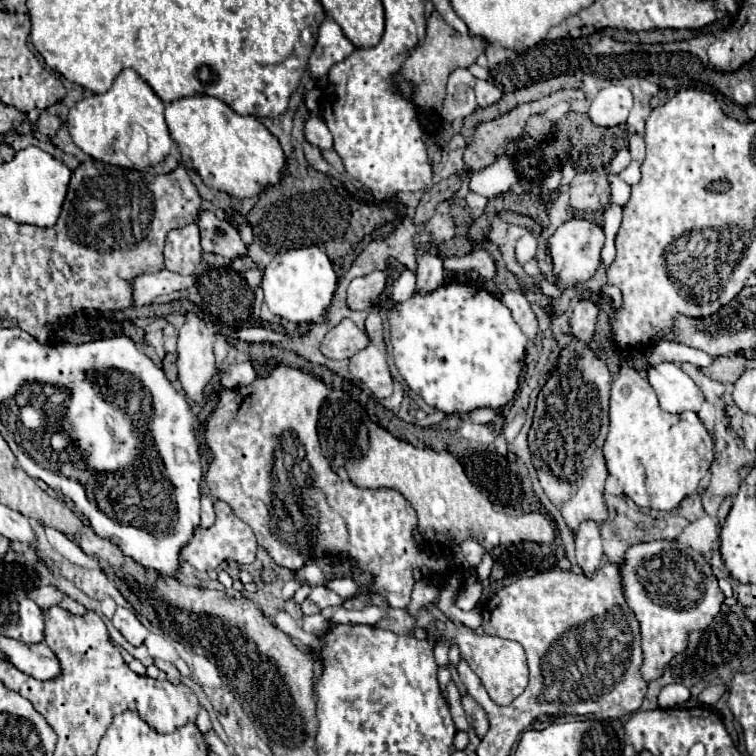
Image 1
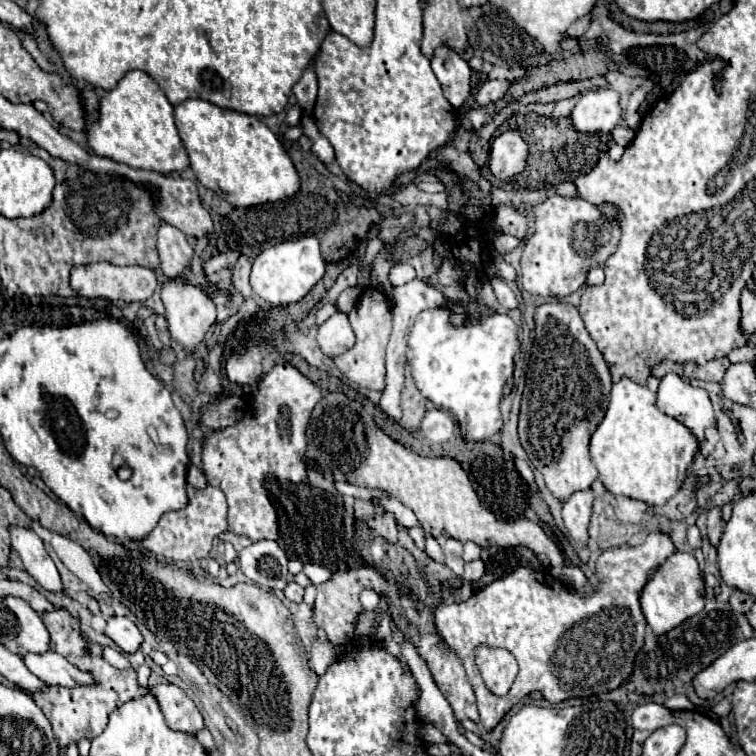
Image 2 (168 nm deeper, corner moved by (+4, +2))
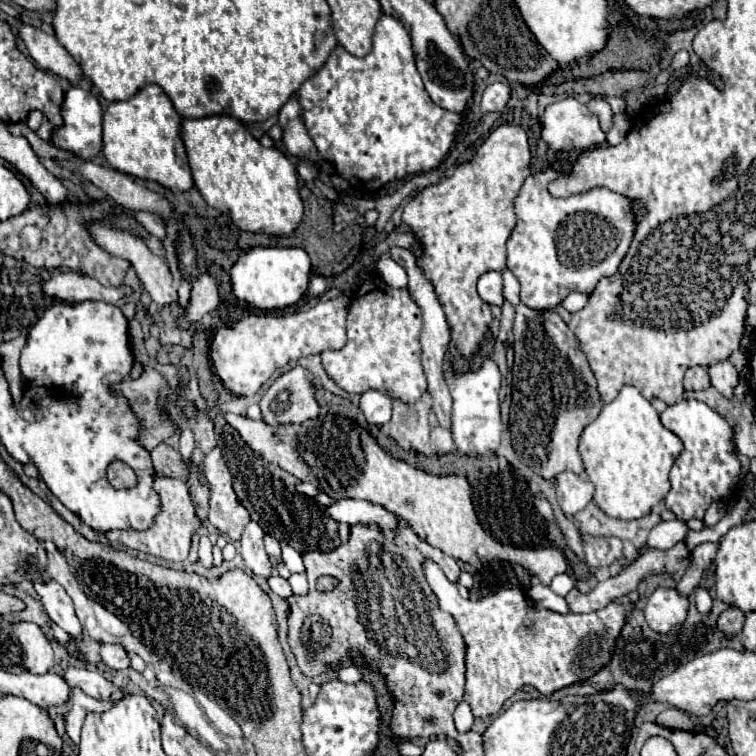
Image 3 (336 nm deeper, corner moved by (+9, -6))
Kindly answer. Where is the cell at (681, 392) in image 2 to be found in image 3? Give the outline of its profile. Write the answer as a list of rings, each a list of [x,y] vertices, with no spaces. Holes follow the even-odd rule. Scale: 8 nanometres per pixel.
[[[682,399],[666,407],[666,411],[660,413],[660,419],[662,425],[676,433],[684,443],[684,451],[676,457],[670,471],[672,489],[666,497],[666,509],[670,509],[680,521],[692,517],[702,519],[712,501],[730,501],[734,497],[734,487],[740,475],[740,461],[732,445],[734,431],[720,413],[696,399]]]

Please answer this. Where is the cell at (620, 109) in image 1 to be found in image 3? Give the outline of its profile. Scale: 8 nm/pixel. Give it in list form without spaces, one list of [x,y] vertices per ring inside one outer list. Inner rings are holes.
[[[564,97],[560,101],[554,101],[546,105],[542,115],[538,117],[540,123],[540,137],[542,141],[554,149],[554,151],[572,151],[572,149],[590,149],[596,145],[606,143],[606,135],[598,125],[596,115],[588,111],[584,103],[580,103],[576,97]]]

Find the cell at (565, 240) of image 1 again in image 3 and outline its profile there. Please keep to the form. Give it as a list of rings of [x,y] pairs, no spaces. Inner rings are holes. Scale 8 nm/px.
[[[554,169],[538,171],[536,175],[530,175],[526,179],[526,183],[520,189],[520,195],[514,201],[518,223],[506,243],[508,269],[520,283],[520,301],[530,309],[538,309],[538,311],[554,309],[572,291],[592,293],[596,283],[602,277],[610,277],[616,273],[620,261],[628,253],[632,235],[636,231],[636,217],[632,211],[632,201],[606,187],[594,187],[586,193],[576,193],[564,199],[552,197],[546,185],[558,177],[568,177],[568,175],[570,171],[554,171]]]

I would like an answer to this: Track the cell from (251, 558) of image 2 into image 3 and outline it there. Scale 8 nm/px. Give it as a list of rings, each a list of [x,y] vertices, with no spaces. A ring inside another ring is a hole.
[[[250,521],[246,527],[244,527],[244,535],[240,537],[240,545],[242,545],[242,559],[244,559],[244,565],[256,573],[256,575],[262,575],[262,577],[270,577],[270,559],[264,551],[264,543],[262,543],[262,527],[254,521]]]

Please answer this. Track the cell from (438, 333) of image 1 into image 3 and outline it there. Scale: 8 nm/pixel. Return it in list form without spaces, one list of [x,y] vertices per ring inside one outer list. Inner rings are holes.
[[[486,359],[482,367],[476,373],[464,373],[454,375],[448,369],[448,363],[444,363],[446,371],[446,383],[454,399],[452,409],[452,437],[456,447],[470,455],[470,453],[494,453],[500,445],[500,433],[502,433],[502,421],[500,421],[500,371],[492,359]]]

